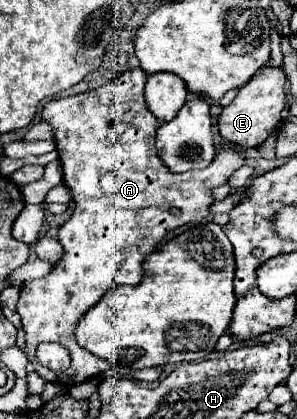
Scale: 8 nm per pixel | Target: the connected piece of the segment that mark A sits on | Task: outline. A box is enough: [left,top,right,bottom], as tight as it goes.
[17,69,245,387]

